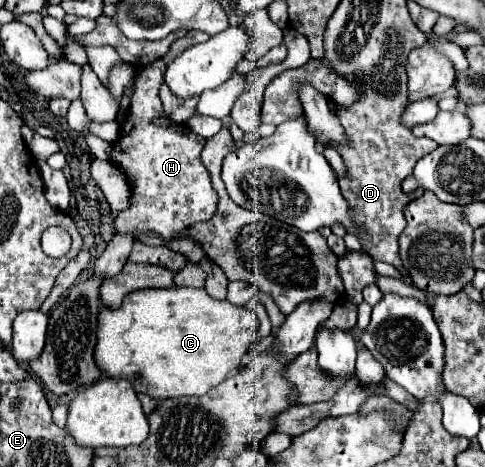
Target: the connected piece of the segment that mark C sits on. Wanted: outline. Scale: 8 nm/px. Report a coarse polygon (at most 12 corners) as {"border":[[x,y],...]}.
{"border":[[191,287],[101,309],[95,361],[157,401],[239,371],[259,319]]}

